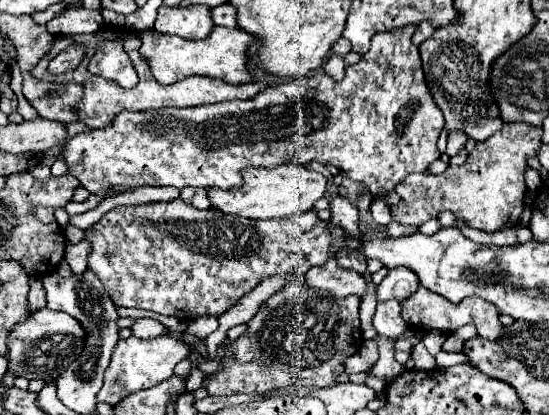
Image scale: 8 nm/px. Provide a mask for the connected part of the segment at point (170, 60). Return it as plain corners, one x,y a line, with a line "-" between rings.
214,26
210,36
202,40
184,40
180,36
168,36
156,30
146,30
140,32
140,40
140,54
148,62
154,78
160,84
174,84
186,76
208,76
230,84
246,84
252,78
246,68
246,50
254,36
244,32
242,28

